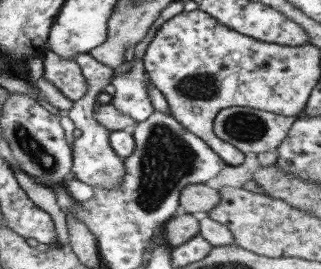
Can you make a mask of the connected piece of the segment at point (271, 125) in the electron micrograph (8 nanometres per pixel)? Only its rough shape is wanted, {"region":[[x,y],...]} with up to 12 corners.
{"region":[[244,106],[221,109],[216,137],[242,153],[276,149],[295,118]]}

